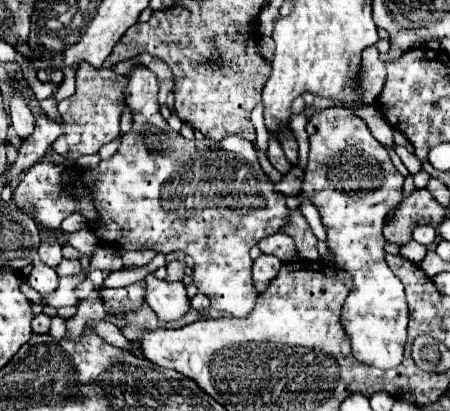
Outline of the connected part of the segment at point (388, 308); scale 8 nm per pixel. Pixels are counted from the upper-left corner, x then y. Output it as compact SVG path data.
M305 106L303 114L317 128L317 132L311 136L309 164L305 168L301 196L305 196L319 210L327 230L327 246L333 254L331 260L321 258L321 262L337 270L345 270L353 278L353 288L341 308L341 326L349 336L353 356L359 362L381 370L395 368L403 360L403 348L407 342L407 300L403 294L403 284L385 264L385 238L381 230L385 218L403 200L403 176L393 166L389 152L373 138L367 126L355 126L355 122L361 120L355 120L357 116L351 114L349 108L317 110L313 106Z

